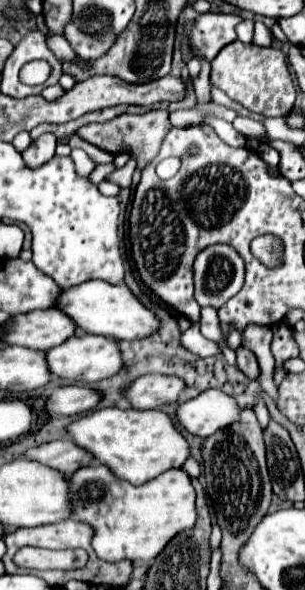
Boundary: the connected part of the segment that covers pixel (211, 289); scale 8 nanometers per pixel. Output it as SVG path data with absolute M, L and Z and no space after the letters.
M215 244L207 250L203 250L195 260L195 300L201 308L211 306L219 310L229 298L233 298L239 288L243 286L245 266L241 256L235 252L235 248L227 244Z

